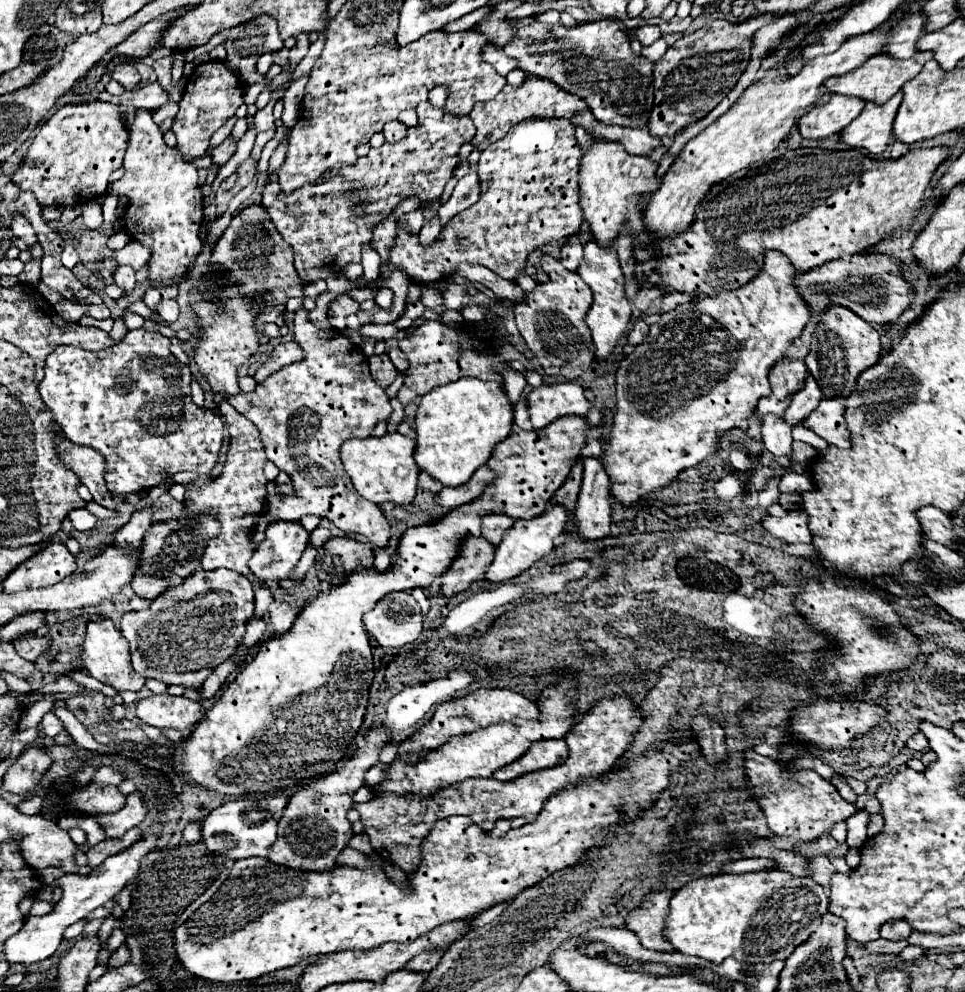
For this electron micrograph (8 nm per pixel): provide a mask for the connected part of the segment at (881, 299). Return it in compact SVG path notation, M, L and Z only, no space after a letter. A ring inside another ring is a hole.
M855 254L851 260L833 260L805 274L795 276L795 288L809 306L813 316L823 314L829 304L841 304L855 312L865 322L895 322L913 300L911 286L903 280L905 264L885 254ZM865 280L865 284L859 284Z

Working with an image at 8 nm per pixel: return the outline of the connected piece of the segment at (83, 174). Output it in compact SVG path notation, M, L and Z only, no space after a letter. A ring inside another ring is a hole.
M109 102L69 104L57 110L37 132L27 158L11 176L21 190L37 196L41 206L83 204L105 194L109 176L123 166L129 132L119 118L119 106Z

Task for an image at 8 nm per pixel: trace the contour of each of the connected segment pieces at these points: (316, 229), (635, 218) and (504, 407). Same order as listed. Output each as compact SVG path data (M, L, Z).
M428 100L420 102L416 111L418 124L407 130L407 136L401 142L397 142L397 144L385 142L381 148L371 148L367 156L359 158L355 164L341 168L329 180L329 184L323 184L321 194L319 194L321 204L317 200L317 210L313 210L313 212L305 212L305 214L295 216L295 202L291 202L291 198L287 202L283 200L279 204L281 188L279 188L277 176L273 174L269 178L269 184L263 190L261 204L271 214L283 240L293 248L295 268L297 268L297 274L303 280L303 284L309 284L315 280L325 280L331 274L341 274L349 262L361 262L361 248L365 244L373 242L373 228L399 206L399 204L395 204L395 200L407 198L407 196L417 196L419 208L425 208L425 206L431 206L433 202L437 202L441 198L443 188L445 188L447 180L453 175L453 168L459 162L459 158L457 158L459 148L465 142L473 139L476 128L469 116L456 117L447 112L444 107L434 107Z
M595 140L595 144L587 152L583 152L579 172L581 208L599 246L611 246L613 240L617 240L623 224L631 228L631 236L635 238L631 244L633 248L653 242L643 226L643 208L639 208L639 198L641 194L657 192L657 188L661 186L657 168L659 164L651 158L627 154L625 148L617 142Z
M461 378L427 392L421 398L415 424L415 462L443 486L461 486L477 468L485 466L493 446L509 436L513 426L513 404L501 382Z

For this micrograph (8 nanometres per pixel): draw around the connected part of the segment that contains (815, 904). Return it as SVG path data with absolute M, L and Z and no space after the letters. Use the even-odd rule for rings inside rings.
M781 870L717 874L693 880L673 894L663 934L677 952L699 956L713 964L721 964L727 956L733 956L739 962L773 962L787 958L801 942L807 942L809 936L817 930L827 908L829 898L823 886L819 886L813 878L797 878Z

